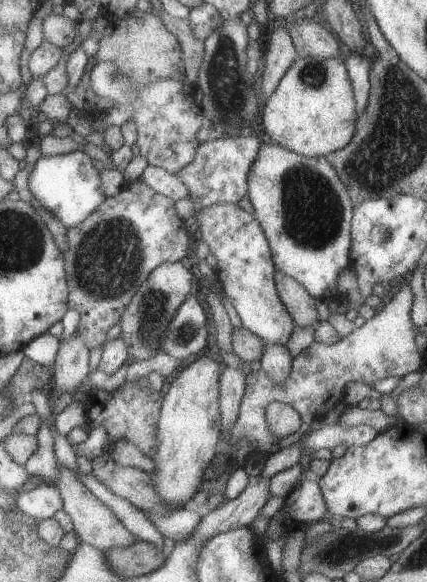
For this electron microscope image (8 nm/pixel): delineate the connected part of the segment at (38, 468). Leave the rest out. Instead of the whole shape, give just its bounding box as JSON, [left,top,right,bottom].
[24,424,58,483]

